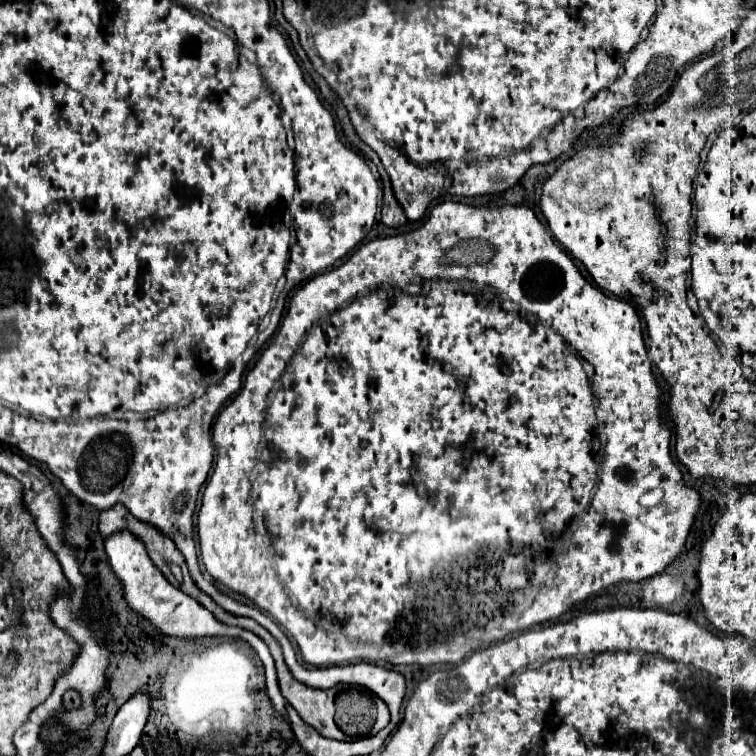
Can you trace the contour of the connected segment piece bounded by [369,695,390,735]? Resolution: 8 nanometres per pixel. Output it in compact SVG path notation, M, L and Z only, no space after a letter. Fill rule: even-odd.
M373 695L373 701L377 708L376 722L370 731L370 735L375 735L390 722L390 712L386 704L379 698Z

